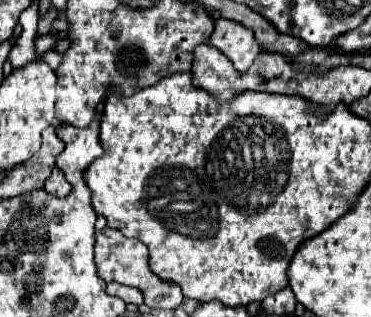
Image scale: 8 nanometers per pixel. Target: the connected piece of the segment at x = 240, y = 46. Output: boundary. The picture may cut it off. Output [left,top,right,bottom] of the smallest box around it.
[207,17,261,73]

